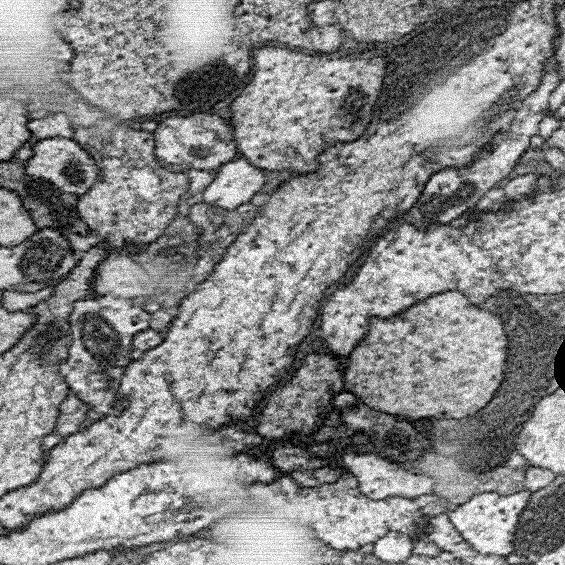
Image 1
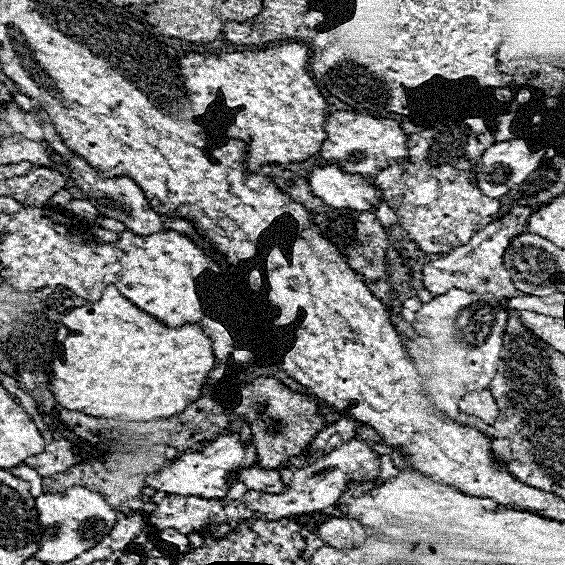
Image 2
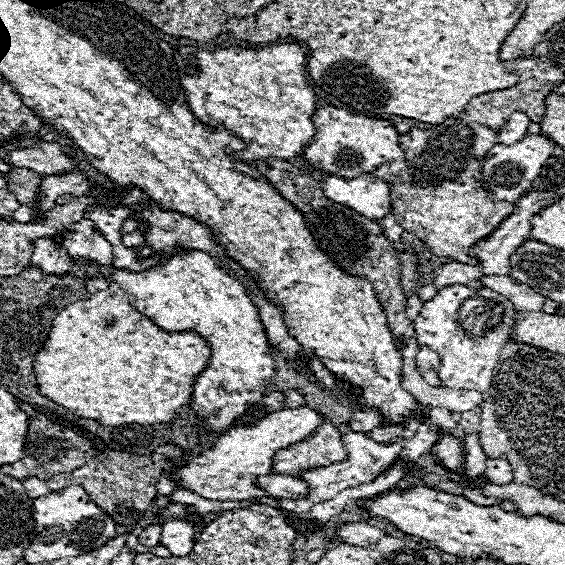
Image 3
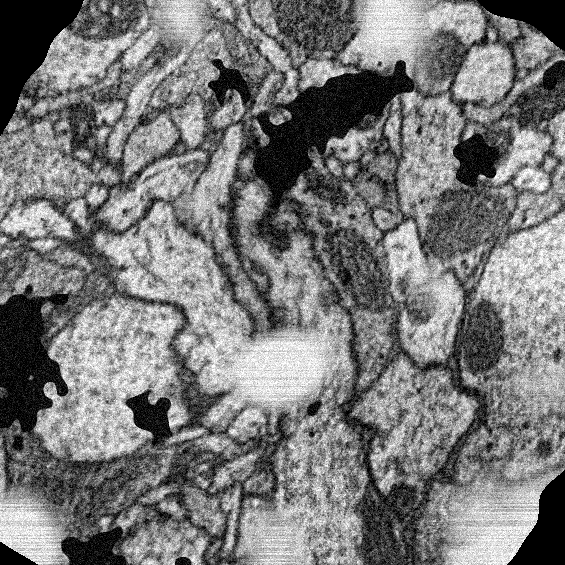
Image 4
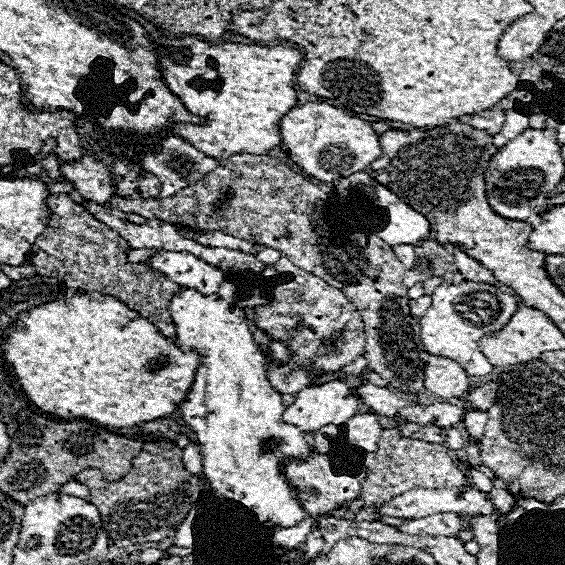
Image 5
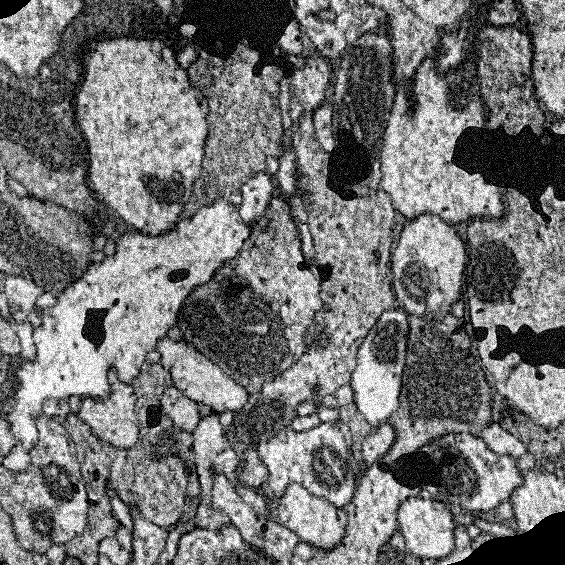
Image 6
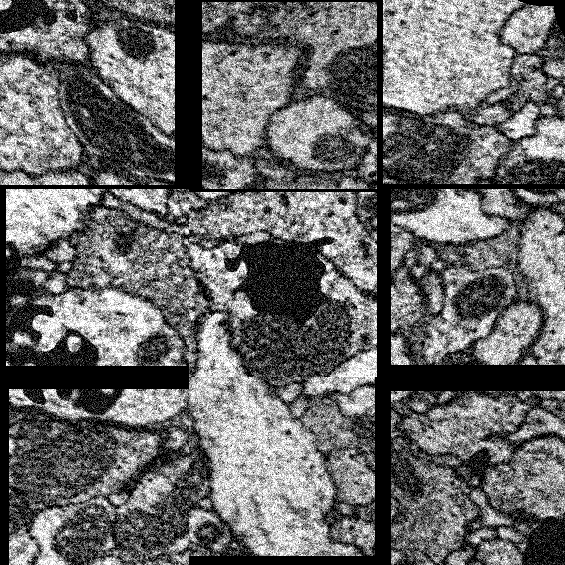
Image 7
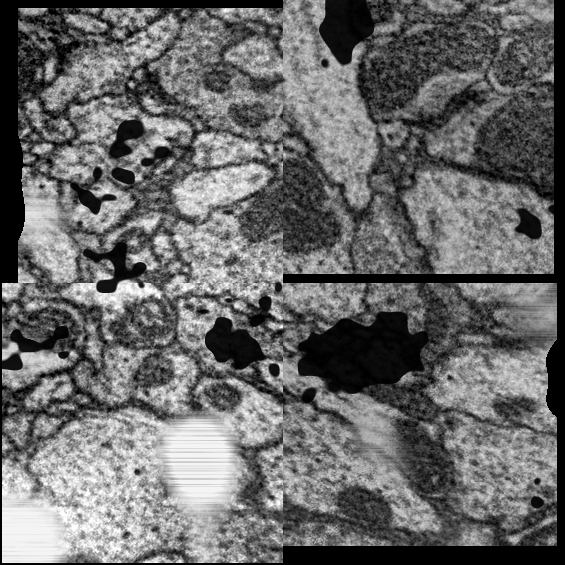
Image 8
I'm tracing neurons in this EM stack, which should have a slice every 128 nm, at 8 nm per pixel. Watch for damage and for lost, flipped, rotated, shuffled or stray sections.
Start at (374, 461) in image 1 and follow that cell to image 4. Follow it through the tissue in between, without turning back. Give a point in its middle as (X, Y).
(168, 177)

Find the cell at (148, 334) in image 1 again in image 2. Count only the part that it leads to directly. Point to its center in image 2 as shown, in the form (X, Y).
(420, 349)

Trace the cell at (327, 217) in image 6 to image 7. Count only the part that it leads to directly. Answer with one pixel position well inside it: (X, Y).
(316, 214)

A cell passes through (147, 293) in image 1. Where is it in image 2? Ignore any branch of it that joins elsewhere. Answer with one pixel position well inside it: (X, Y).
(478, 268)

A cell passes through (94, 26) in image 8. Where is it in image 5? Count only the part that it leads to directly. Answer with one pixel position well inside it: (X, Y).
(419, 503)

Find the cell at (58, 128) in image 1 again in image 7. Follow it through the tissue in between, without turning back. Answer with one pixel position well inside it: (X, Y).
(522, 125)

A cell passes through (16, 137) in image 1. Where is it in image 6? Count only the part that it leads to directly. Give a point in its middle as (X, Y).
(545, 509)

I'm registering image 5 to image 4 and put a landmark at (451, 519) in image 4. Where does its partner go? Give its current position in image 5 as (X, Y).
(195, 7)

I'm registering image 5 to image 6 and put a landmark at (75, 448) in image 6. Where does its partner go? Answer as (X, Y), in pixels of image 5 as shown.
(364, 535)

